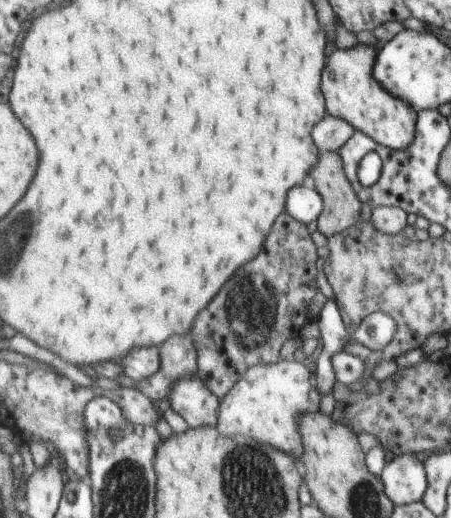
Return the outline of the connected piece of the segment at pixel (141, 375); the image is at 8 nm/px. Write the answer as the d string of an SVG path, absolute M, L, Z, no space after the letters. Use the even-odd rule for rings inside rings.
M158 346L131 349L119 363L122 371L136 382L152 377L162 367L161 350Z

